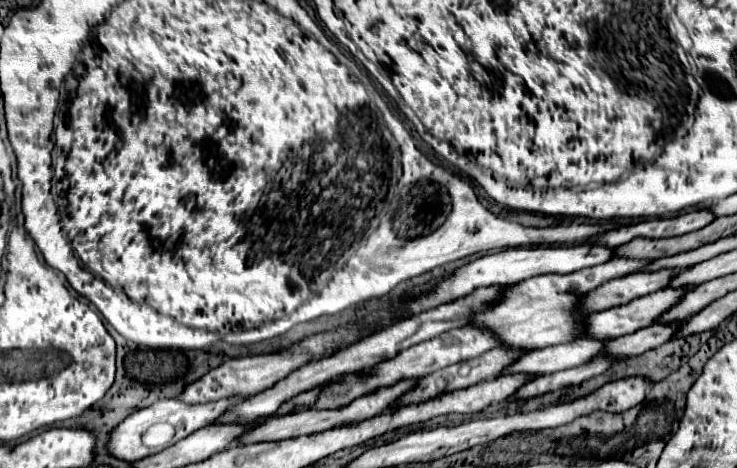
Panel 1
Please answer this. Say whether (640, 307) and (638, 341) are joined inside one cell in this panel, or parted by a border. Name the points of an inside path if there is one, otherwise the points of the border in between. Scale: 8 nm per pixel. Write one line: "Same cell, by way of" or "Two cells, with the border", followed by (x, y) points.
Two cells, with the border (608, 341), (619, 338), (619, 336), (632, 334), (641, 328), (645, 328), (645, 326), (658, 323)

